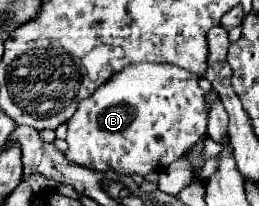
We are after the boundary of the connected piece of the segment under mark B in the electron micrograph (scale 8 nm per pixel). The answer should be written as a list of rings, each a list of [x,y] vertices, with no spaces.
[[[134,63],[134,67],[124,67],[90,95],[90,99],[82,101],[82,107],[68,121],[68,153],[66,157],[80,167],[90,167],[92,171],[118,171],[120,175],[148,175],[150,171],[158,171],[168,167],[172,161],[180,159],[194,147],[204,135],[208,125],[208,109],[206,109],[206,93],[198,85],[198,77],[182,67],[174,67],[170,63]]]

